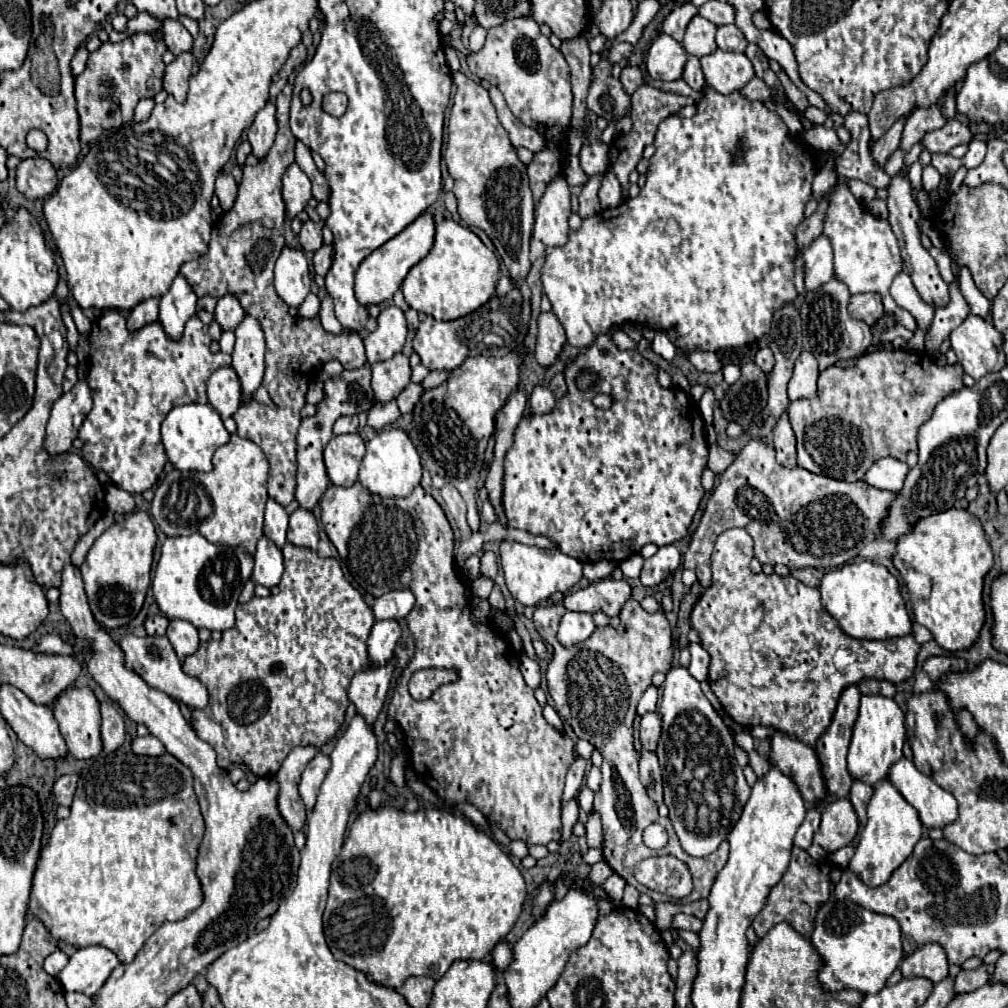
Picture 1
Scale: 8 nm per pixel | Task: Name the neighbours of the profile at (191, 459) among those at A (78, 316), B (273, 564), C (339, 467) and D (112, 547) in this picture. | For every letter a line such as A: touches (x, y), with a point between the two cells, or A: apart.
A: apart
B: apart
C: apart
D: apart

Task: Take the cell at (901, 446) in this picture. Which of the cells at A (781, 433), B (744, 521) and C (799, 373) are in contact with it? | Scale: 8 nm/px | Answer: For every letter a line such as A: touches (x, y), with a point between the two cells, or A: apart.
A: touches (794, 435)
B: touches (827, 476)
C: touches (813, 395)

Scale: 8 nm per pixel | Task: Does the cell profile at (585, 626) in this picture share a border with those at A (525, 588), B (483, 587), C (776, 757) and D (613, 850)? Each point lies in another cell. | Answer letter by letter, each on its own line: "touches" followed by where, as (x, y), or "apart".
A: apart
B: apart
C: apart
D: touches (563, 644)

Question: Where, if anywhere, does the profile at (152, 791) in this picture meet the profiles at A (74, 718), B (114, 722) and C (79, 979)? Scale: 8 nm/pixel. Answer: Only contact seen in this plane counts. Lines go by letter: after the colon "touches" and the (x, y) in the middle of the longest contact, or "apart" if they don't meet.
A: touches (95, 757)
B: touches (111, 752)
C: touches (105, 948)

